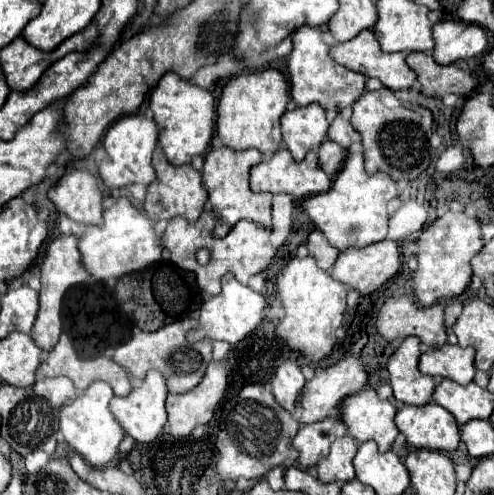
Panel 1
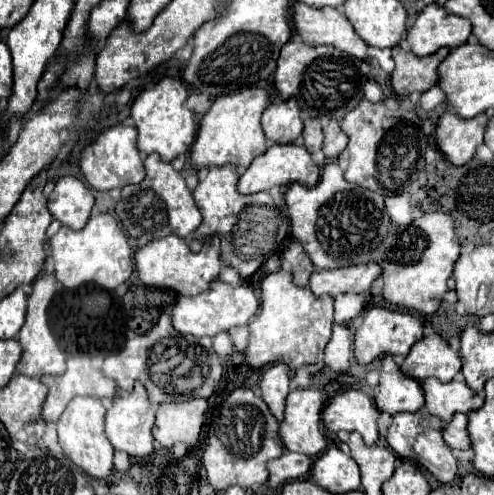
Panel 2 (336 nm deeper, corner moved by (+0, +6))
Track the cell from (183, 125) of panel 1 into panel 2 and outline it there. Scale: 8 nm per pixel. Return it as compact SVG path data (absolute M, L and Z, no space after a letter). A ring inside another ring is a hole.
M164 77L154 87L144 89L136 95L130 117L134 119L134 127L138 131L136 147L140 153L158 153L164 163L170 163L178 155L188 153L196 135L196 119L194 113L186 107L186 97L186 85L180 79L172 77Z

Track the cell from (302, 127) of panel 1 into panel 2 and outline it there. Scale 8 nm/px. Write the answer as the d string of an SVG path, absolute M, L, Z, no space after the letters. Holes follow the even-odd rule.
M295 97L272 103L262 113L262 129L268 145L292 143L302 135L302 117Z

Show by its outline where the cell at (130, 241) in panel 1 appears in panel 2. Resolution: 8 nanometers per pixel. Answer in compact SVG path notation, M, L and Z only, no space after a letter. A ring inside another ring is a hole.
M98 213L88 219L86 227L80 231L72 231L68 227L60 227L56 235L50 237L50 257L54 259L54 277L66 289L78 289L86 283L94 283L106 291L114 291L118 285L128 281L134 271L132 249L116 219L108 213Z

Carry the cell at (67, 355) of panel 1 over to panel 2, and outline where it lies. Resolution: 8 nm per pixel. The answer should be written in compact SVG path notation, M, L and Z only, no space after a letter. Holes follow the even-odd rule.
M68 357L68 369L60 377L42 377L40 381L48 387L48 397L42 405L42 419L56 423L66 409L68 401L76 395L90 395L96 399L112 399L116 385L102 375L102 371L90 365L88 357Z

